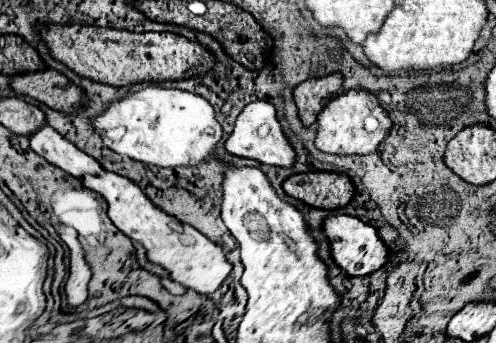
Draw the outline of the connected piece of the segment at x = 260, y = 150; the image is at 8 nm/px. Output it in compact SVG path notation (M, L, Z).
M255 100L243 108L243 112L235 120L235 128L229 136L229 140L225 142L225 146L231 154L243 156L243 158L253 158L257 162L281 166L281 168L293 168L293 164L297 160L295 148L291 146L291 142L283 134L283 128L277 120L277 110L267 100Z

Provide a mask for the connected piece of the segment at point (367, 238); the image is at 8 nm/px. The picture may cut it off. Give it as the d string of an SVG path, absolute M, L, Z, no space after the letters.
M331 214L325 218L325 234L331 242L331 256L335 264L349 276L369 276L379 270L389 256L389 248L379 238L377 230L371 224L347 214Z

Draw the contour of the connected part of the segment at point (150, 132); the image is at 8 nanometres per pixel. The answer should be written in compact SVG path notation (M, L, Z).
M147 86L113 102L93 126L103 136L107 148L159 168L199 166L215 156L215 146L223 138L223 128L215 120L215 110L203 96L159 86Z

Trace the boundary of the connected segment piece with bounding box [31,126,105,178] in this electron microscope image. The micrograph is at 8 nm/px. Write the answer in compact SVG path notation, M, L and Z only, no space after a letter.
M45 126L31 136L31 150L43 156L49 164L65 170L75 178L83 178L85 174L97 176L105 172L105 168L97 160L81 152L75 144L55 132L51 126Z

